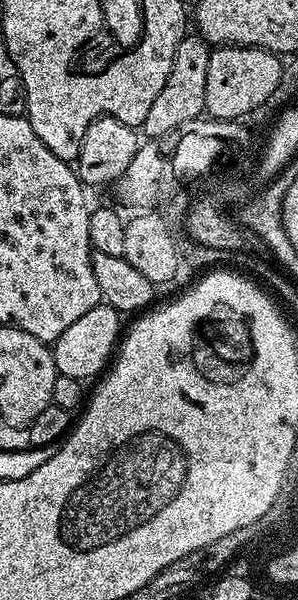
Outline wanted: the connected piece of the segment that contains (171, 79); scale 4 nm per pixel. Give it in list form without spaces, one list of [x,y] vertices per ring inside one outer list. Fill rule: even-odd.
[[[193,31],[181,38],[175,50],[175,63],[171,63],[171,75],[163,83],[163,91],[155,95],[155,103],[147,111],[143,126],[146,138],[160,139],[169,133],[176,133],[183,123],[198,120],[205,113],[205,96],[207,95],[207,63],[211,63],[211,46],[200,33]]]

